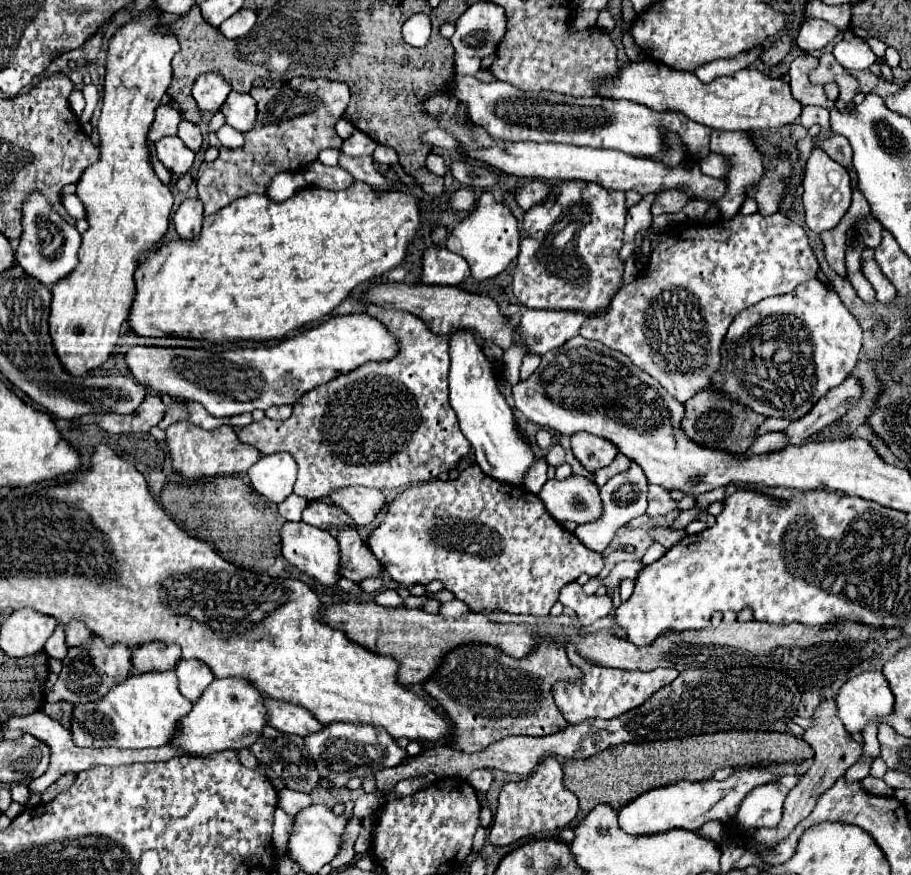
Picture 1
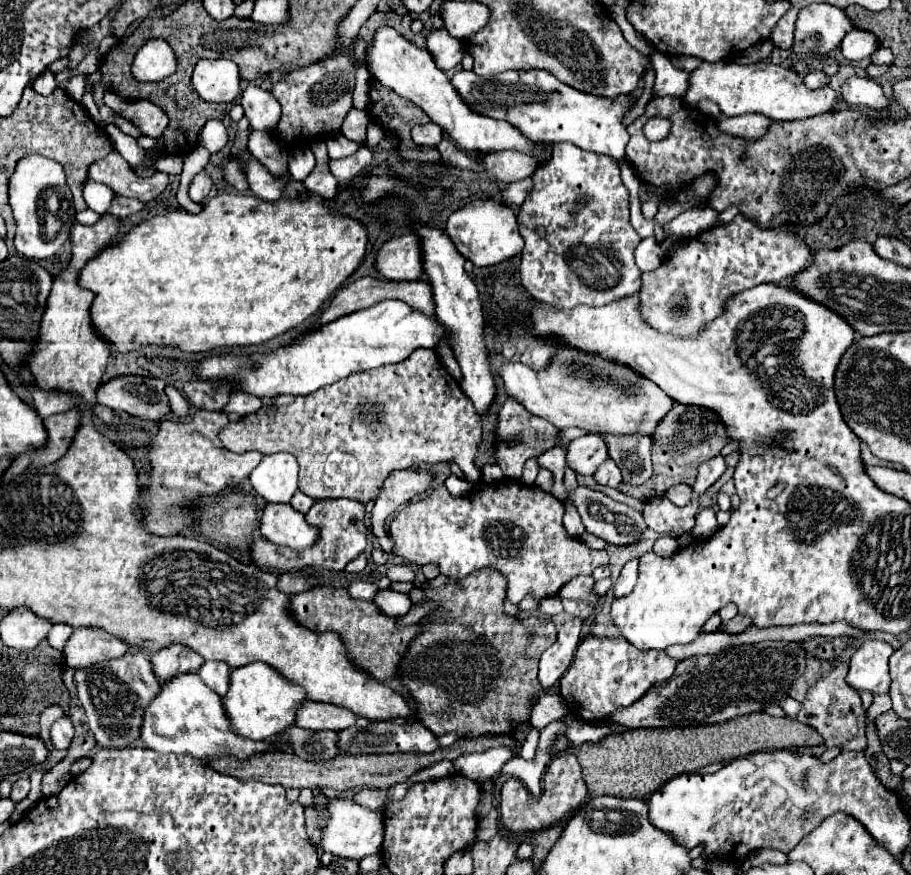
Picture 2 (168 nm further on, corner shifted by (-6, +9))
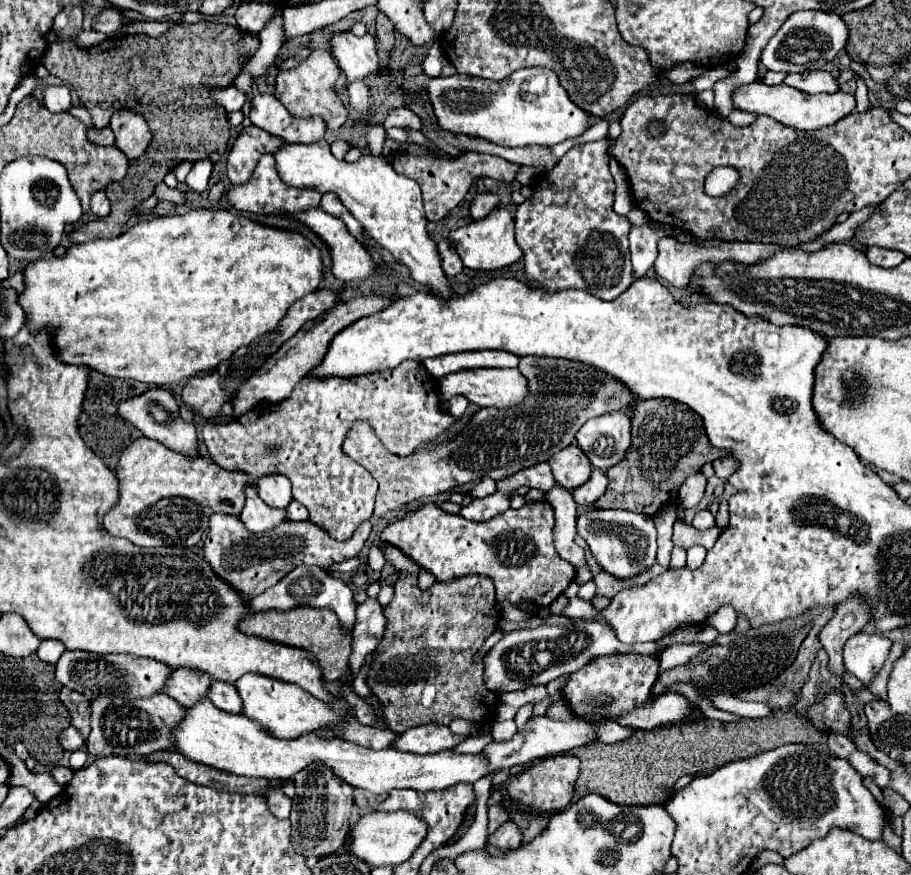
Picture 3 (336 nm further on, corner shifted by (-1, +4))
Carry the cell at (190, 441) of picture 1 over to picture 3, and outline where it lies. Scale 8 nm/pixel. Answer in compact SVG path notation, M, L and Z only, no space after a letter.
M148 437L136 439L124 449L116 465L116 479L120 497L118 503L104 515L104 529L114 537L126 537L138 547L192 547L202 541L202 533L208 529L208 519L212 513L240 515L244 507L244 485L250 481L244 473L230 473L220 469L216 463L198 457L188 459L180 453L168 451L158 441Z

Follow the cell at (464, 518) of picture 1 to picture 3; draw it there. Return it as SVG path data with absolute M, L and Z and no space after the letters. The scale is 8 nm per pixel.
M546 501L508 509L504 515L484 523L466 521L460 515L450 515L436 505L426 503L414 515L388 525L380 533L380 539L398 547L422 569L434 573L438 581L486 575L496 587L498 605L532 601L538 607L548 607L566 591L576 575L576 569L556 553L552 529L554 509Z

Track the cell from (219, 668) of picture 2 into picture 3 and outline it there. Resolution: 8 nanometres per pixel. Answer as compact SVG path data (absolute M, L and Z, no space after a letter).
M212 681L210 687L210 701L220 709L220 711L232 711L232 713L242 713L242 699L232 683L224 681Z

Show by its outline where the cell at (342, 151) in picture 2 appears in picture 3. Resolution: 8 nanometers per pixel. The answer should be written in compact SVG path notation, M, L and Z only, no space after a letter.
M320 139L318 143L284 143L276 153L274 153L274 161L276 161L276 169L278 175L284 183L292 185L292 187L310 187L310 189L318 189L320 193L336 193L342 201L342 205L364 225L366 233L384 249L388 249L400 263L404 263L410 271L412 277L430 287L432 293L440 295L442 299L448 299L452 295L452 287L440 267L440 255L436 249L436 243L428 237L426 233L426 217L424 217L424 209L422 209L422 197L420 197L420 187L414 179L402 177L398 175L392 165L384 159L384 157L372 157L372 155L362 155L356 163L348 163L348 161L338 161L332 153L330 153L330 145L326 143L326 139Z

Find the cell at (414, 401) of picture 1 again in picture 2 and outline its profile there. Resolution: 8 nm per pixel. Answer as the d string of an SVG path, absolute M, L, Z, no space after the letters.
M415 350L407 360L391 364L391 366L381 366L375 370L365 370L365 372L355 372L331 386L323 386L323 390L315 390L315 394L307 394L307 396L299 396L295 398L295 402L287 408L275 408L275 406L263 406L261 410L257 410L255 414L249 414L245 418L241 418L239 422L229 422L229 426L219 434L223 446L227 446L227 450L231 452L249 452L249 450L259 450L261 454L275 454L275 452L291 452L295 454L295 458L299 460L301 472L299 472L299 490L307 496L311 496L313 500L323 500L323 498L351 498L357 502L367 502L367 500L375 500L383 480L387 478L389 472L393 470L419 470L419 468L427 468L433 466L437 462L457 462L461 472L465 474L467 466L475 466L475 454L481 442L481 420L475 414L471 400L463 394L463 390L459 388L457 380L451 378L443 366L443 362L439 360L435 350Z

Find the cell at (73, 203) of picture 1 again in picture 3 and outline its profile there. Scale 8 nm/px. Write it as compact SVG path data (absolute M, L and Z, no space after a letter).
M98 191L92 195L92 213L98 217L106 217L108 215L108 199L104 191Z

